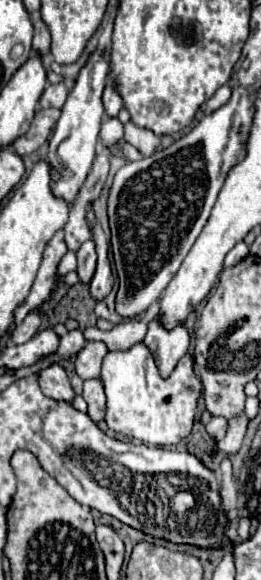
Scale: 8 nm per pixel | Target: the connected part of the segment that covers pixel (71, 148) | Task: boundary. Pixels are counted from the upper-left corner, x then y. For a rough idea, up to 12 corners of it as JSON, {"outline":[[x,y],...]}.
{"outline":[[93,53],[49,141],[51,193],[73,203],[95,159],[109,63]]}

